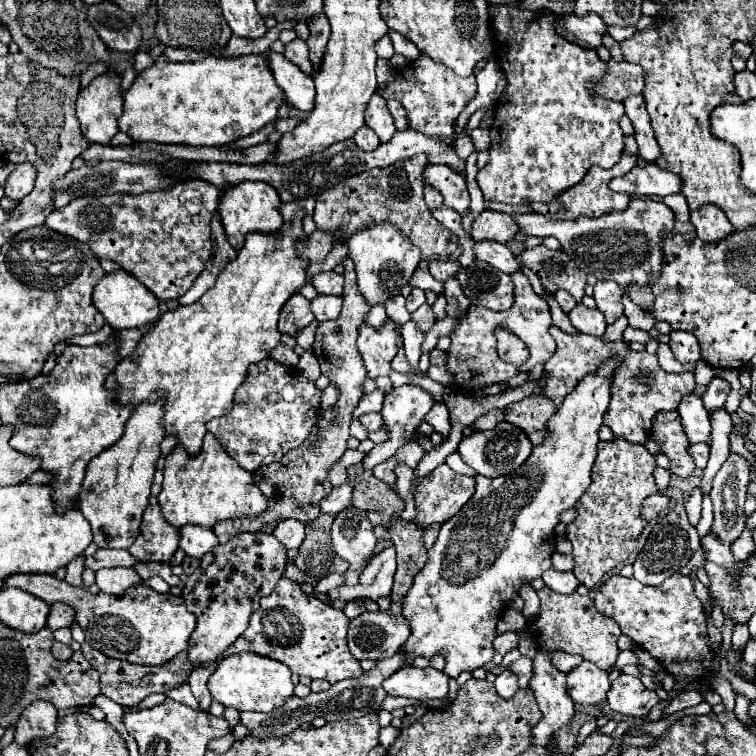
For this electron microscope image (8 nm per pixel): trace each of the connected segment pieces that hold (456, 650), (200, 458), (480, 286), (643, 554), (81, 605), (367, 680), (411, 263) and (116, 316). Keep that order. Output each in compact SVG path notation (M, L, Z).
M619 355L603 361L599 371L593 371L579 381L575 391L563 399L559 411L549 419L547 439L543 445L533 447L531 457L513 473L497 479L475 475L475 495L463 505L459 513L441 525L435 545L429 549L429 559L425 567L415 575L413 587L403 599L401 615L407 617L411 627L411 637L399 649L403 659L401 667L413 665L417 657L431 659L441 655L445 659L445 671L450 678L457 678L463 671L473 671L485 667L493 657L493 641L497 637L497 621L507 611L513 597L519 593L523 583L531 583L541 577L551 567L551 555L555 551L555 527L559 515L575 507L579 497L591 483L591 465L597 457L599 427L603 425L603 413L611 399L611 375L619 367Z
M211 433L205 435L197 457L189 457L183 453L183 447L175 447L165 459L163 475L165 481L157 501L167 523L175 525L177 529L189 523L213 529L213 525L219 521L243 515L261 515L267 509L267 499L253 483L253 475L243 471L237 461L227 455Z
M479 259L463 267L457 273L463 293L473 305L481 305L493 311L503 311L513 305L513 281L503 271L495 271L489 263L479 263Z
M675 489L675 497L673 499L673 507L655 521L645 547L639 551L633 567L635 567L635 579L645 583L645 585L661 585L667 577L671 577L673 573L677 573L681 567L685 567L691 559L691 555L701 549L701 537L697 533L697 529L689 523L685 507L683 507L683 493L679 489Z
M11 575L5 585L23 589L49 605L55 601L71 605L75 621L85 631L85 641L111 659L137 665L163 665L189 647L189 637L195 631L197 619L187 611L181 595L157 593L145 583L127 589L123 595L93 595L89 589L73 587L67 581L59 581L55 575Z
M399 655L391 657L391 659L383 659L377 661L377 665L363 673L357 679L347 679L347 681L339 681L335 685L331 685L329 691L321 691L321 693L311 693L307 697L297 697L291 695L285 699L283 707L271 711L271 713L241 713L241 723L251 731L251 735L255 739L269 739L269 737L287 737L291 735L297 727L309 725L315 717L323 717L325 721L341 721L341 719L357 719L361 715L367 715L371 711L379 711L381 701L385 699L385 691L383 691L383 681L393 675L401 665Z
M387 223L351 235L347 247L349 247L349 257L355 263L359 291L369 305L379 305L379 303L385 305L391 297L399 295L397 291L409 283L419 263L419 249L413 243L409 243L407 235L403 235L393 225Z
M119 269L115 273L107 273L93 291L93 303L103 313L105 321L115 329L145 329L147 325L153 325L161 317L159 299L143 285L139 283L131 273Z

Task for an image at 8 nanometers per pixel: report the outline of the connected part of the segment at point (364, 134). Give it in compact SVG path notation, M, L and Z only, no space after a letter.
M361 127L361 129L353 135L353 141L355 141L355 145L357 145L359 149L363 149L363 151L373 151L373 149L379 145L377 135L375 135L369 127Z

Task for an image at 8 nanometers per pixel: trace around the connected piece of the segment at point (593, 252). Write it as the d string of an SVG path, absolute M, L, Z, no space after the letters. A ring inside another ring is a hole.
M631 199L625 211L607 213L603 217L593 217L593 219L579 217L575 221L559 221L559 219L551 219L551 217L537 215L537 213L513 215L513 219L525 235L537 235L537 237L553 235L561 243L561 249L577 263L581 271L593 273L597 279L603 279L603 281L613 279L615 283L619 283L619 287L625 287L627 291L629 287L635 287L635 285L651 287L653 281L659 277L659 271L663 271L663 239L667 239L667 235L673 231L675 213L661 201Z

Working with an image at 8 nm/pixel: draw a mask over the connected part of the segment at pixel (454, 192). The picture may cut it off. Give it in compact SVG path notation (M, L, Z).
M429 165L423 169L423 179L433 189L441 191L445 205L465 213L469 211L469 193L465 185L465 177L457 171L451 171L447 165Z

